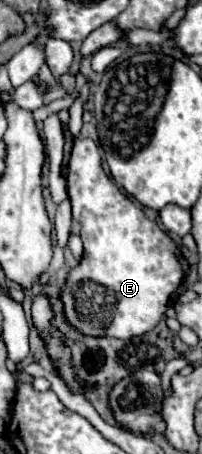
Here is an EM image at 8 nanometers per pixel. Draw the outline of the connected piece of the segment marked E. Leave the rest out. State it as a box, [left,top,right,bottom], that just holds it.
[62,137,184,339]

